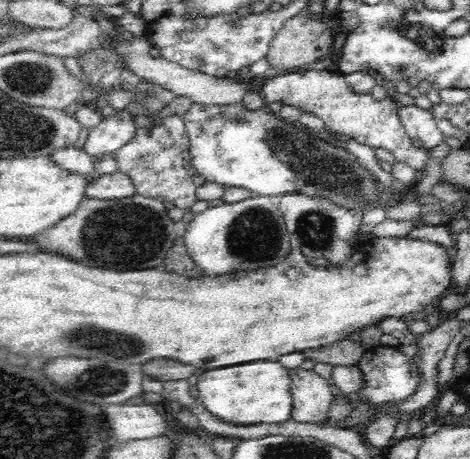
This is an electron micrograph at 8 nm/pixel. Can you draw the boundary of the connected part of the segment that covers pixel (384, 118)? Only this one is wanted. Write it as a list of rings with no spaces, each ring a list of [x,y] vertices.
[[[284,71],[278,77],[270,77],[266,81],[262,99],[266,101],[266,105],[282,103],[292,105],[302,113],[312,113],[326,125],[326,131],[350,137],[356,143],[368,145],[372,149],[386,149],[396,157],[398,163],[406,163],[416,171],[422,171],[428,159],[428,149],[416,147],[412,137],[406,133],[396,99],[376,99],[374,93],[364,95],[360,91],[354,91],[348,83],[348,77],[340,71]]]

